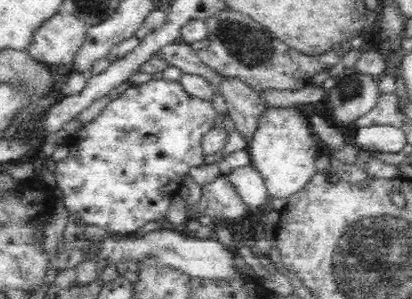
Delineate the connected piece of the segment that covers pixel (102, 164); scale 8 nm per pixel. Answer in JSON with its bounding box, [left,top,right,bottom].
[55,74,217,235]

